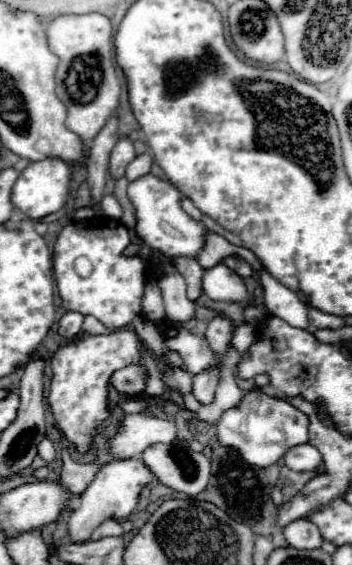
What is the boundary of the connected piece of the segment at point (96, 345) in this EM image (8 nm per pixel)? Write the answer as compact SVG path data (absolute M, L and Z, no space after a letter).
M133 328L117 330L101 336L83 334L77 342L65 344L51 358L53 378L49 404L57 418L57 428L67 436L67 440L83 454L93 446L95 430L109 416L107 412L107 388L113 370L129 364L139 364L139 338Z

